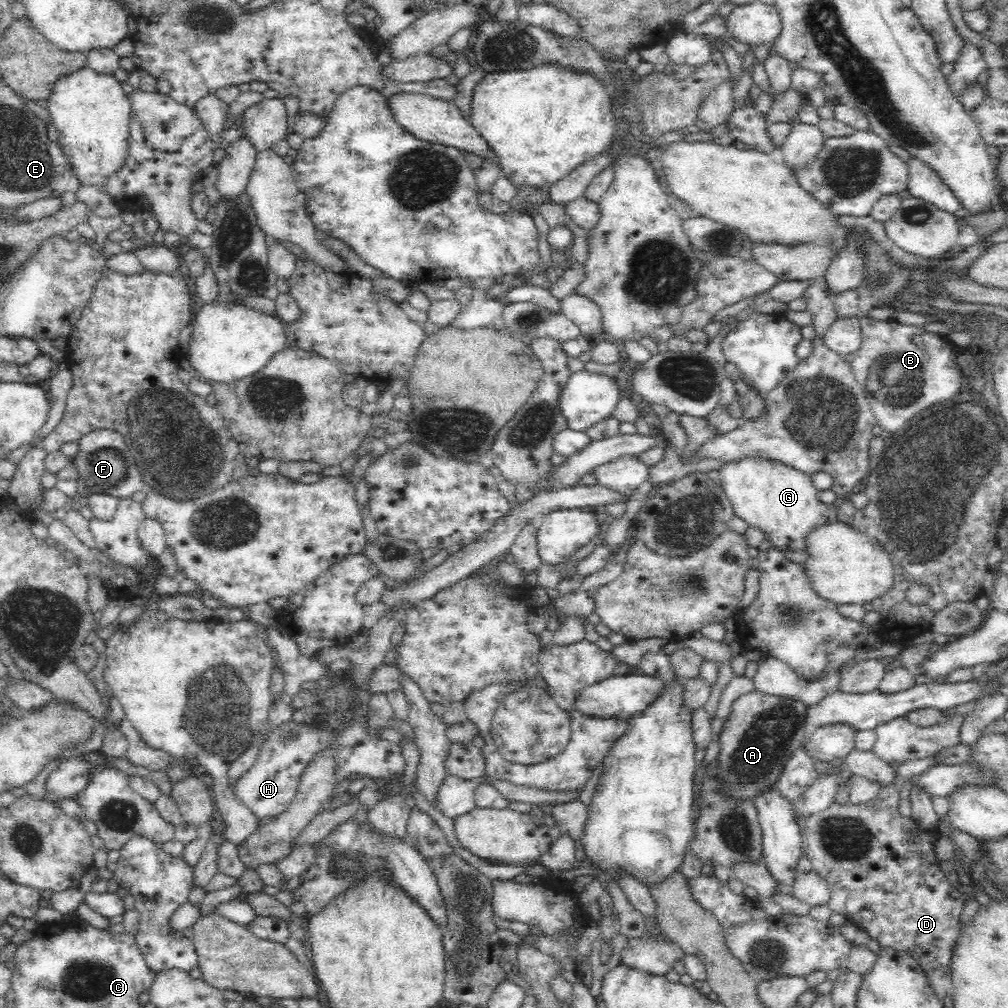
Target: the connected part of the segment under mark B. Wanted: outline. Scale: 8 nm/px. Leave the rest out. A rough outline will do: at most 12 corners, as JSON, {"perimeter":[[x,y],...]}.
{"perimeter":[[859,316],[842,357],[879,438],[964,390],[956,346],[924,327]]}

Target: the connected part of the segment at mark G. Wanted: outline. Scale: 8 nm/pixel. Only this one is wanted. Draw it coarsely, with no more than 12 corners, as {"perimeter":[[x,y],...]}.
{"perimeter":[[762,455],[723,463],[734,512],[774,549],[838,521],[807,473]]}

